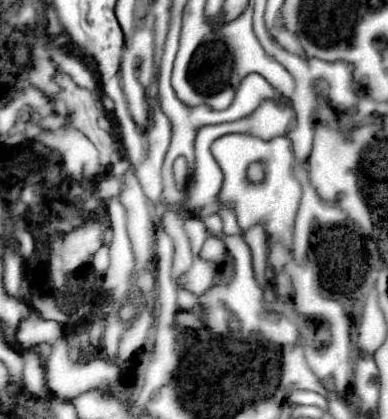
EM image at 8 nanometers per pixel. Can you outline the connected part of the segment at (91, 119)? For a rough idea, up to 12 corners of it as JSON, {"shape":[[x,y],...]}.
{"shape":[[57,74],[71,126],[101,150],[109,164],[113,138],[97,124],[93,94]]}

